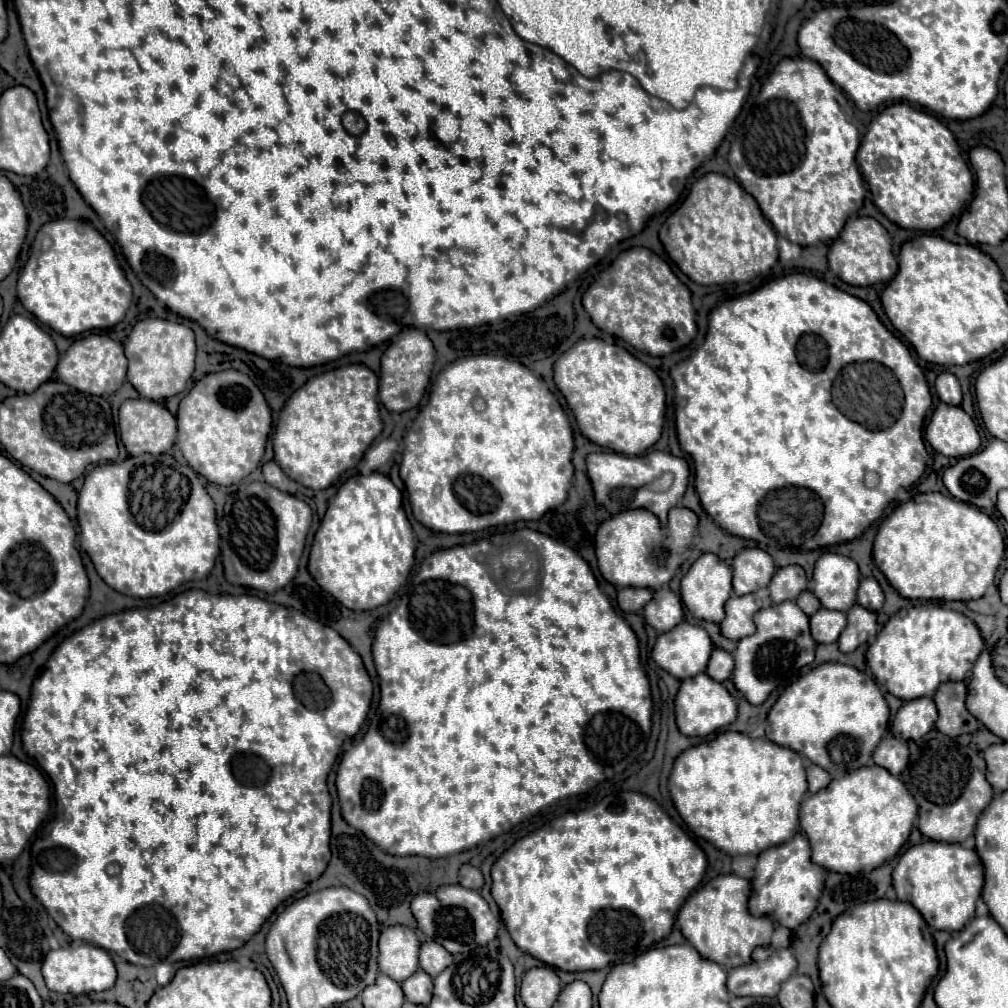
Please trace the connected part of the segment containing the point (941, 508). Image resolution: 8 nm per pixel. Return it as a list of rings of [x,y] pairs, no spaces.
[[[920,493],[896,507],[874,539],[874,563],[906,599],[980,599],[994,583],[1002,555],[1004,539],[996,523],[976,507],[942,493]]]

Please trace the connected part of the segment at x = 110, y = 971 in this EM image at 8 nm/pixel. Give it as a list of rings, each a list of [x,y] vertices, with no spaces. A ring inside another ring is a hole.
[[[82,943],[78,947],[66,945],[56,951],[48,951],[42,963],[42,975],[46,981],[46,987],[56,993],[90,993],[90,991],[106,991],[112,989],[116,983],[116,967],[106,949],[100,949],[96,945]]]

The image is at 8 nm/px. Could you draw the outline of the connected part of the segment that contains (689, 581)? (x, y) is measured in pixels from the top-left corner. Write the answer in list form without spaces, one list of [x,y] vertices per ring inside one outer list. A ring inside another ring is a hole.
[[[704,553],[700,555],[688,569],[688,573],[682,577],[680,583],[680,595],[688,611],[696,619],[720,623],[724,619],[724,603],[732,595],[732,571],[730,567],[714,553]]]

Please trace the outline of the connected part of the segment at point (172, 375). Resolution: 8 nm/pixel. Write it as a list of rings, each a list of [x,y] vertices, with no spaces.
[[[142,319],[134,325],[128,341],[124,345],[124,353],[128,359],[128,381],[140,393],[140,397],[162,403],[164,399],[178,395],[184,391],[188,379],[194,373],[194,357],[196,357],[196,341],[190,327],[164,321],[164,319]]]

